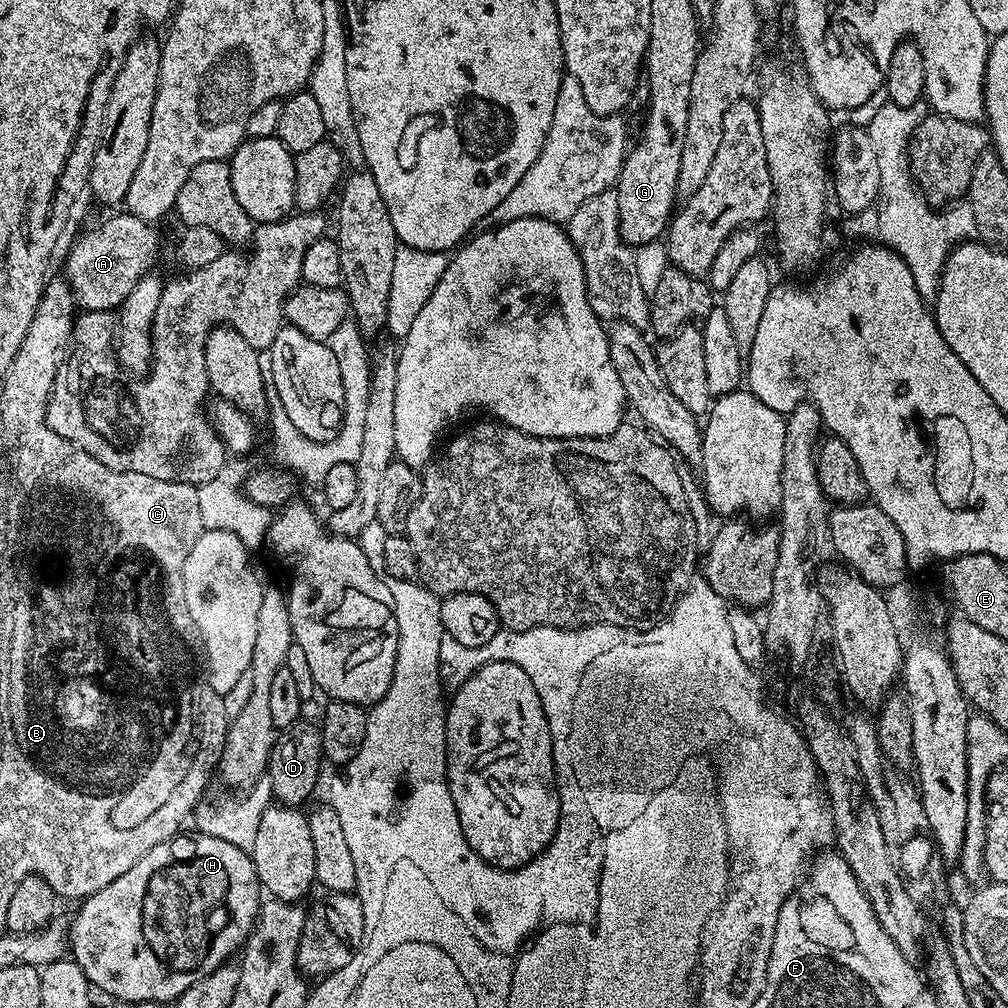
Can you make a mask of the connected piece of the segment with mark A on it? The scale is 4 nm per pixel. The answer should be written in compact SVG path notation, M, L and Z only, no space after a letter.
M124 210L121 216L112 216L100 224L100 229L92 228L76 240L76 245L68 252L68 261L64 264L63 275L72 288L77 305L86 312L112 312L133 290L143 275L157 267L156 255L160 252L160 236L149 221L138 218L134 213Z

